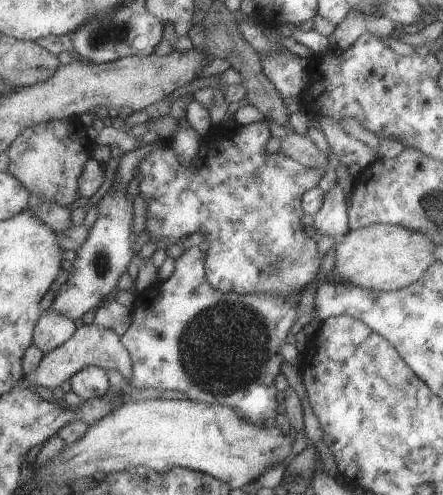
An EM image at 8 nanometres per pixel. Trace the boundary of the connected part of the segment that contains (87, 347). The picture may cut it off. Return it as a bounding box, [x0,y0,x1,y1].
[26,322,133,389]

